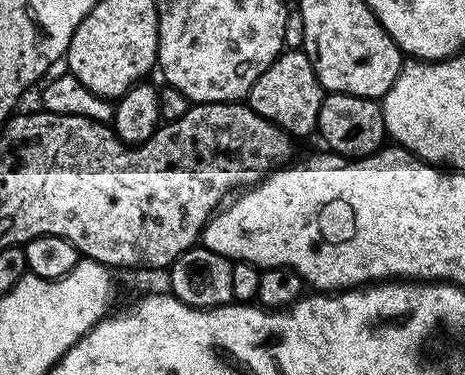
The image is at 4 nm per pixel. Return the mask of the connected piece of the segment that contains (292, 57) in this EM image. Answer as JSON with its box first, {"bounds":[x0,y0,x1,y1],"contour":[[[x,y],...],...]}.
{"bounds":[246,49,325,137],"contour":[[[288,49],[273,61],[270,69],[266,69],[266,73],[258,77],[258,81],[254,81],[246,102],[254,109],[254,113],[269,119],[274,125],[278,125],[281,131],[299,137],[316,131],[318,109],[322,105],[325,94],[303,50]]]}

